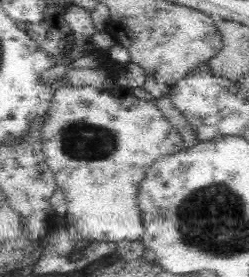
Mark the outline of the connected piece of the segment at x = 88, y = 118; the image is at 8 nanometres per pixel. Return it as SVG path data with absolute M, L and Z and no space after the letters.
M65 86L59 87L54 91L51 101L49 102L49 109L47 110L47 120L42 129L42 144L41 151L47 168L51 170L55 178L55 184L64 193L64 198L67 202L67 213L65 214L65 224L74 240L93 240L106 242L120 242L120 241L140 241L143 235L143 226L141 218L139 217L138 207L135 205L135 194L138 190L139 182L146 172L146 169L159 157L165 154L174 154L178 151L184 150L184 138L180 136L176 128L169 124L168 120L164 118L160 108L156 106L155 102L142 100L135 95L130 94L129 91L122 91L119 96L114 96L104 91L94 88L93 86Z

